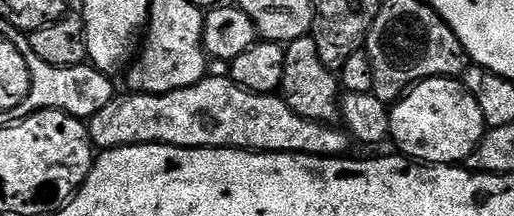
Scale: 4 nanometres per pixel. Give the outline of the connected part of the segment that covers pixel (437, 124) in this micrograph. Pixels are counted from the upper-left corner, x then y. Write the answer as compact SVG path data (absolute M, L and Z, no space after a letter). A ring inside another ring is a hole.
M426 78L411 86L390 111L392 142L405 157L432 166L465 163L487 129L480 104L476 104L461 81L452 78Z

